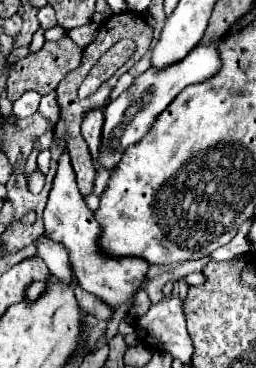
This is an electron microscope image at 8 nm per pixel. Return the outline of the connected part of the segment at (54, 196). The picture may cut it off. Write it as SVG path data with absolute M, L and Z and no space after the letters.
M62 152L58 160L58 172L54 176L42 220L44 220L46 236L50 236L50 240L62 244L68 250L74 276L78 278L80 286L86 292L92 292L94 296L98 296L112 308L118 308L122 302L132 300L134 292L144 282L150 264L140 258L132 258L132 256L122 256L122 258L104 256L100 248L96 250L96 240L100 238L100 224L96 224L94 214L88 210L80 190L76 188L76 178L72 172L72 164L68 160L68 152Z

